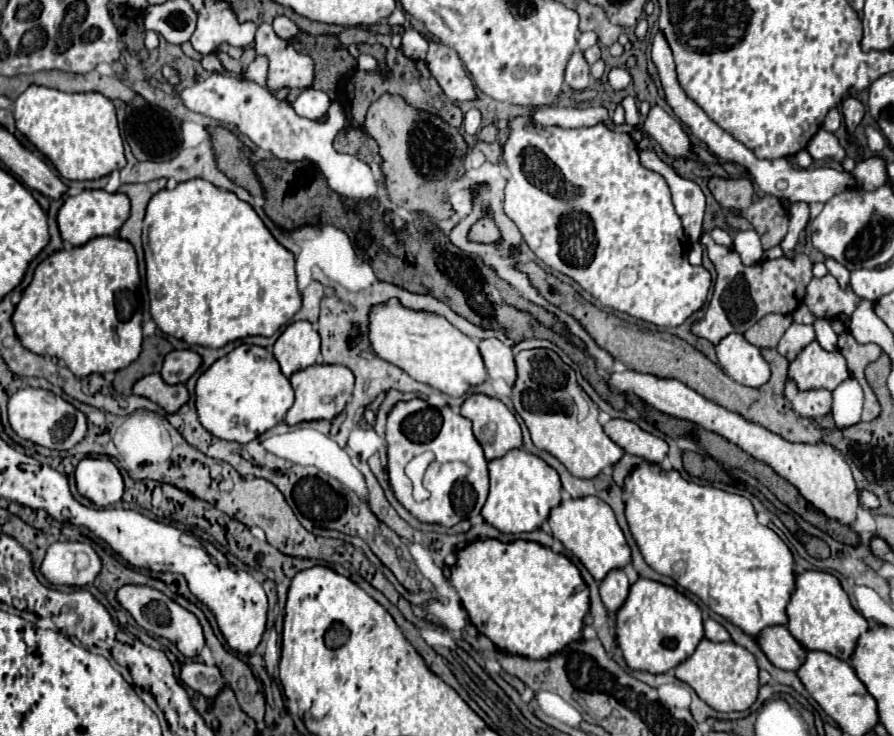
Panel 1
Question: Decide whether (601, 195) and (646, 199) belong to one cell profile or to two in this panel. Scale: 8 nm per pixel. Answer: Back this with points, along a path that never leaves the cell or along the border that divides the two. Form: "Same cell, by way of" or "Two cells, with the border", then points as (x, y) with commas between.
Same cell, by way of (624, 202)

